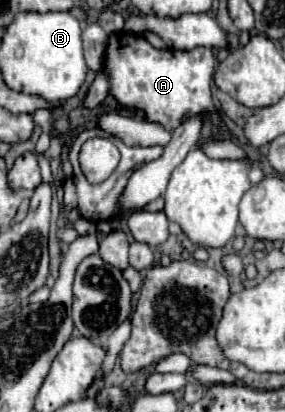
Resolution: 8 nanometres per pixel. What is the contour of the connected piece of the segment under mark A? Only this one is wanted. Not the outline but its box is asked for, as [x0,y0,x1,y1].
[103,30,219,130]

